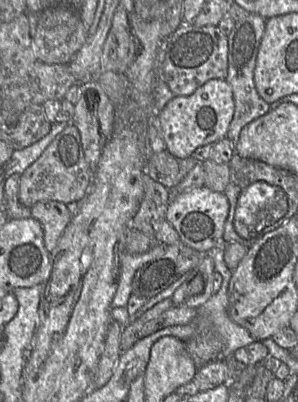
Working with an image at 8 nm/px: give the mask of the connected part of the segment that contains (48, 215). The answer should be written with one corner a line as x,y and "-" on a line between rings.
42,201
31,207
31,215
43,227
43,242
50,253
69,224
72,214
66,204
58,201

